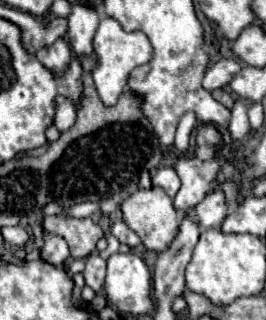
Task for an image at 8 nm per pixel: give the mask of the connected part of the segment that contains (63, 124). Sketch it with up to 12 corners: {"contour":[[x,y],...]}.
{"contour":[[56,98],[54,126],[66,132],[76,120],[68,98]]}

